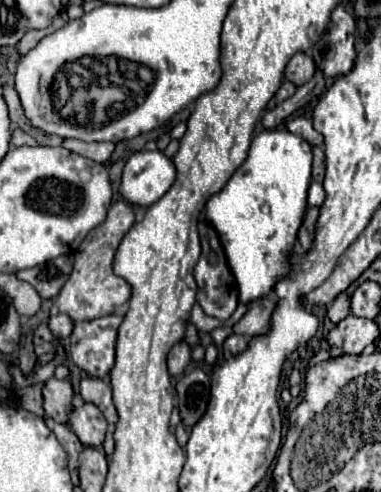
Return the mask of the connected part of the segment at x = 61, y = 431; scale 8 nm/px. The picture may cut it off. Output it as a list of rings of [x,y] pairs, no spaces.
[[[45,419],[45,423],[49,425],[49,429],[53,429],[53,433],[55,433],[55,437],[61,441],[61,445],[63,445],[63,449],[67,451],[68,455],[68,468],[71,471],[75,471],[77,467],[79,467],[79,461],[77,461],[77,457],[79,457],[79,453],[83,451],[83,445],[81,445],[81,441],[77,439],[77,435],[67,427],[67,425],[61,425],[61,423],[55,423],[53,419]]]

